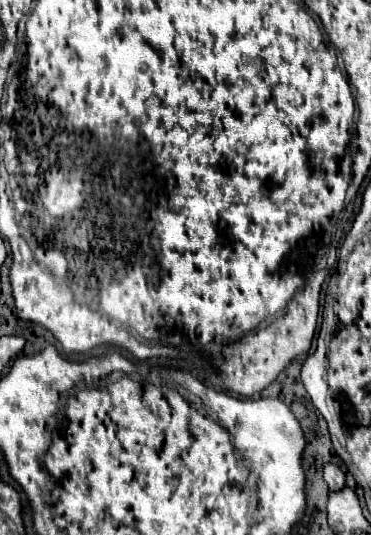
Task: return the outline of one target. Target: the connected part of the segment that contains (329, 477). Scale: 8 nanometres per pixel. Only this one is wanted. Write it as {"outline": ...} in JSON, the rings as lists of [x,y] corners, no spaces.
{"outline":[[[327,464],[325,466],[325,482],[329,484],[329,490],[341,490],[345,486],[345,474],[341,472],[339,466],[335,464]]]}

